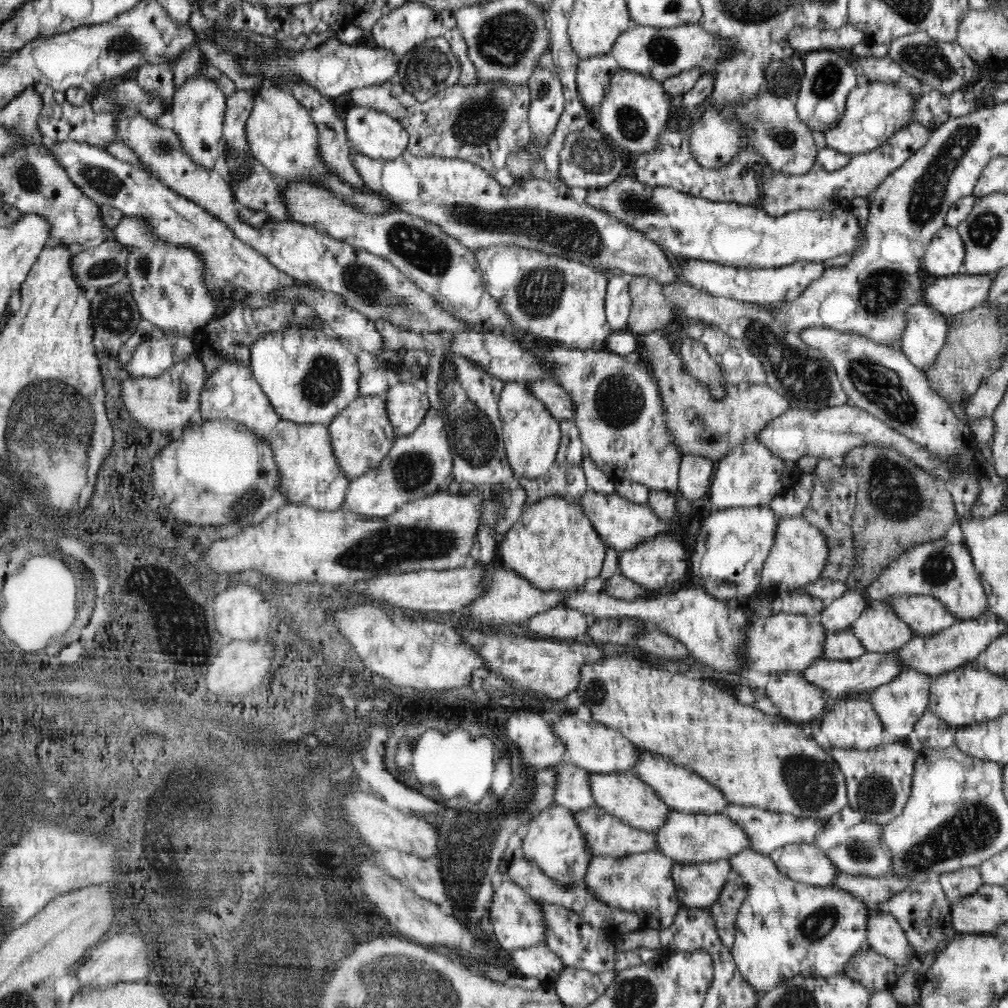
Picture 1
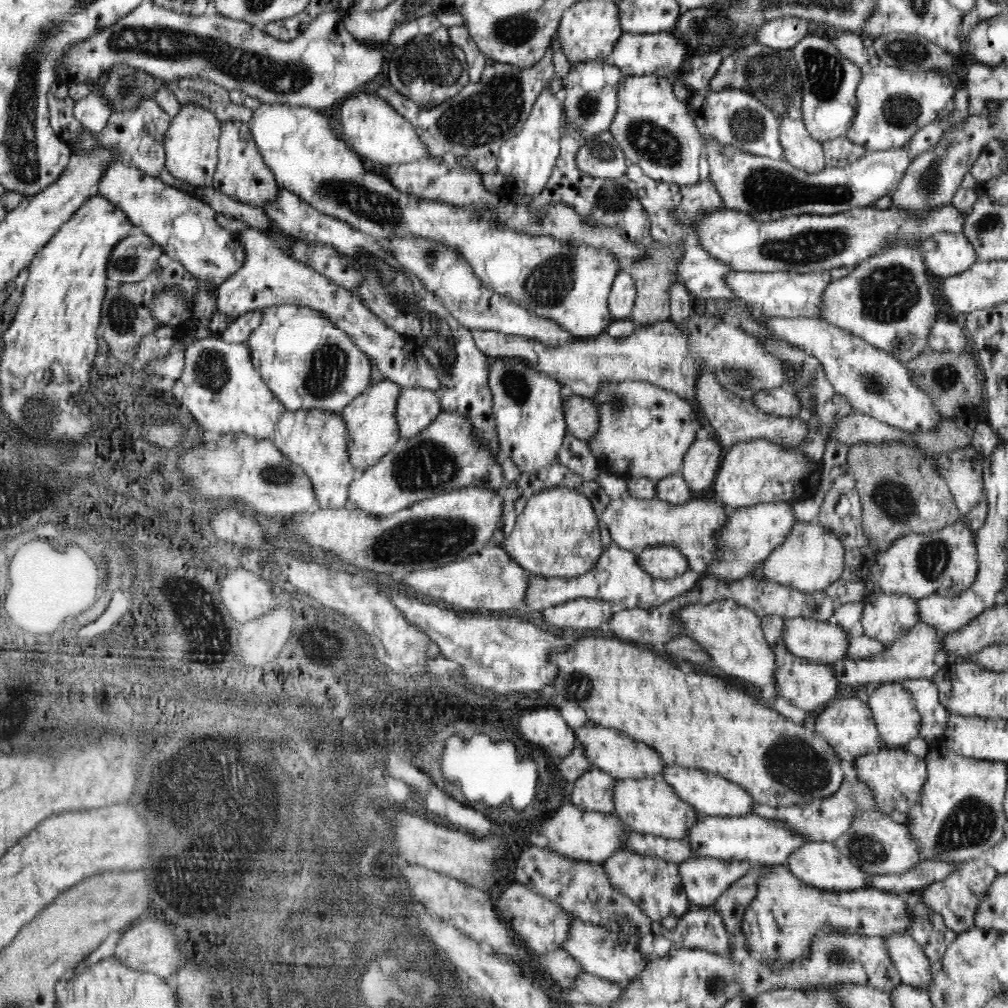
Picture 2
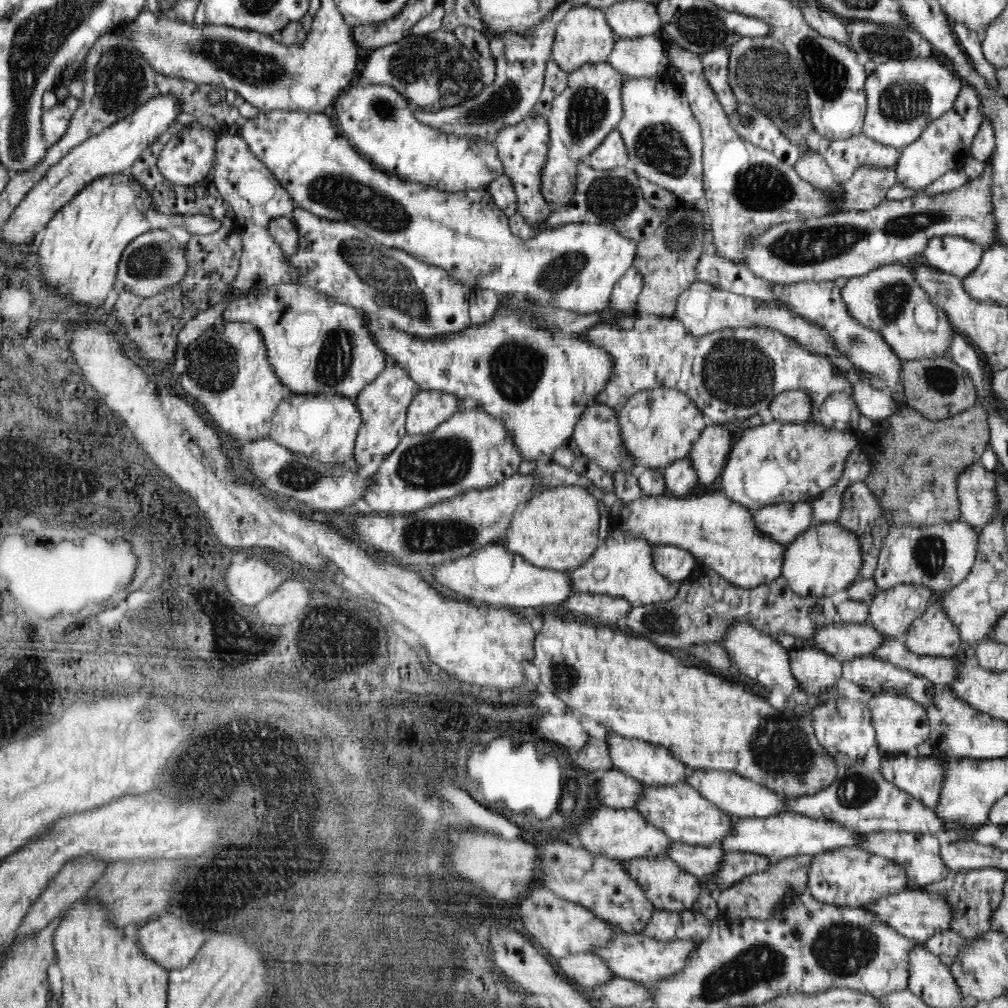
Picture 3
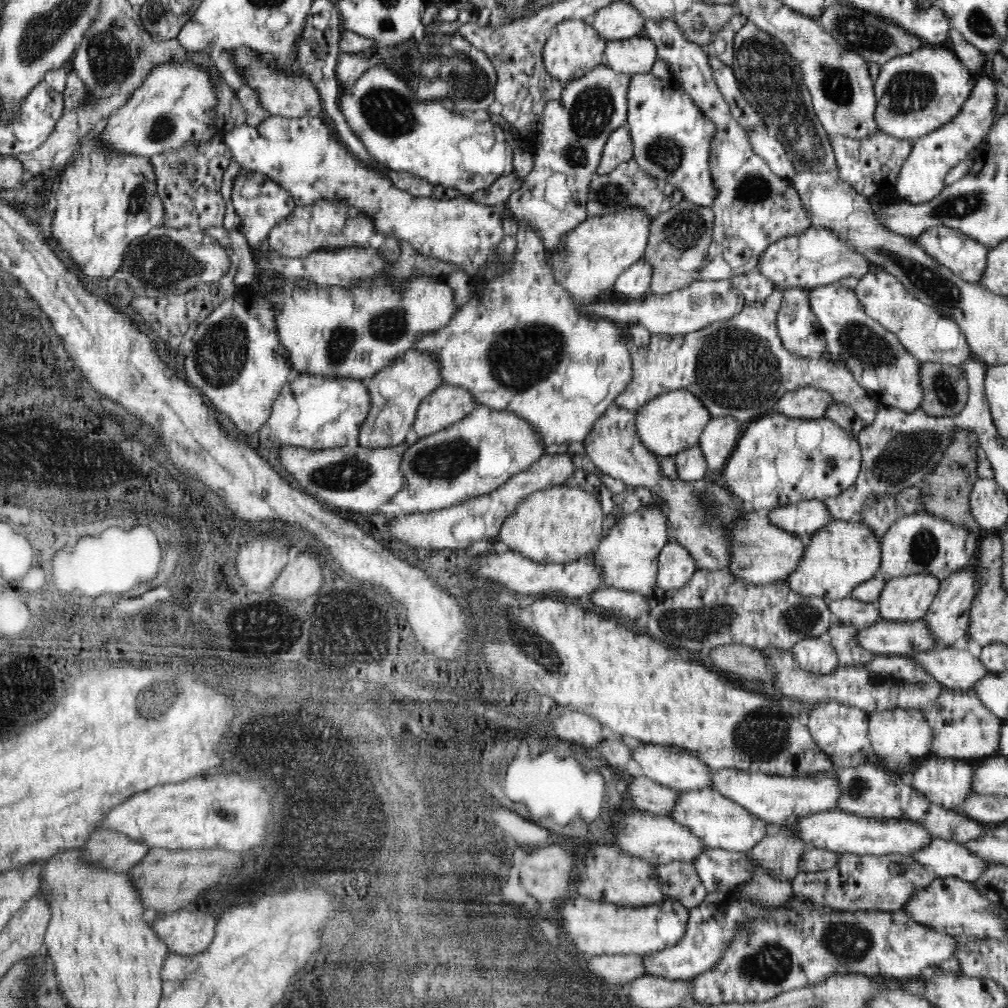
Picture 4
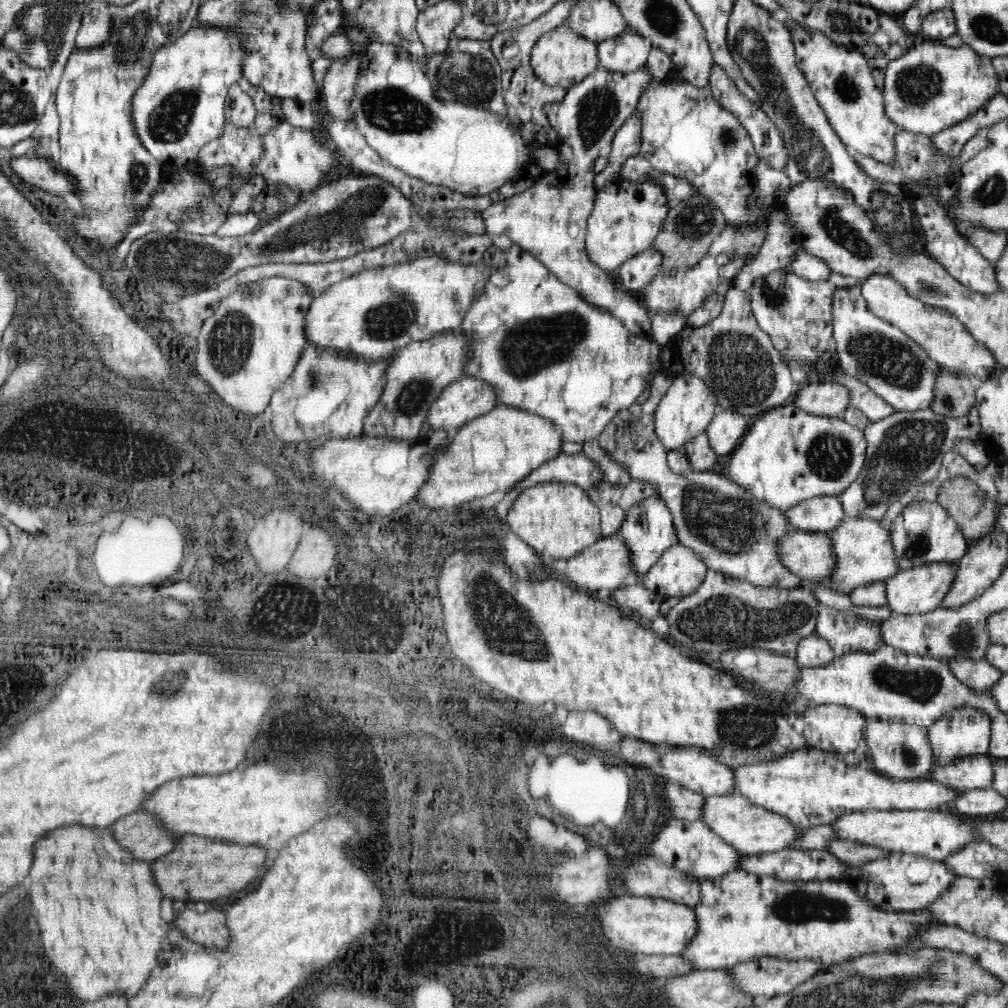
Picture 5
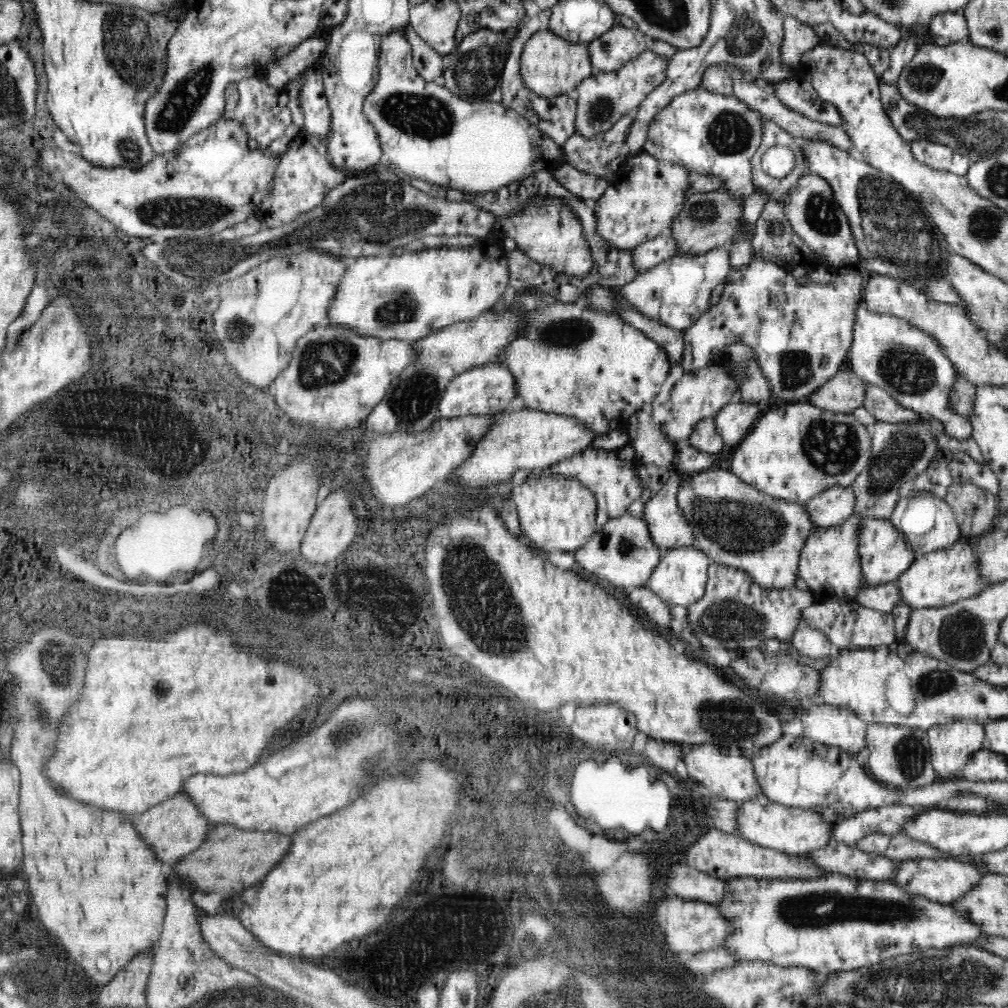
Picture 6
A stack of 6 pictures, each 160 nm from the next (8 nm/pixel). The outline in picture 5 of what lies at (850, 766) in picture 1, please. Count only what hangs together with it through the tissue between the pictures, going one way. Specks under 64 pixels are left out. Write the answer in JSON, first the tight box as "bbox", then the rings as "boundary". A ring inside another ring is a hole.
{"bbox":[930,754,994,794],"boundary":[[[989,754],[960,757],[950,766],[934,764],[930,770],[932,781],[942,783],[964,794],[969,790],[991,787],[994,778],[993,757]]]}

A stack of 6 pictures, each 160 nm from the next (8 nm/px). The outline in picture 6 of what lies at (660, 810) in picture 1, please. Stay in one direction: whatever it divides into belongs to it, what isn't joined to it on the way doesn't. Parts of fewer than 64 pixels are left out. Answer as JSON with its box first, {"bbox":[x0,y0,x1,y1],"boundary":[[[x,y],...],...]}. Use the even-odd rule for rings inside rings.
{"bbox":[737,794,833,856],"boundary":[[[759,794],[756,798],[740,803],[738,809],[737,832],[740,838],[756,846],[778,850],[790,856],[802,856],[812,851],[824,849],[833,841],[832,825],[820,814],[810,810],[787,808],[776,805],[766,796]]]}

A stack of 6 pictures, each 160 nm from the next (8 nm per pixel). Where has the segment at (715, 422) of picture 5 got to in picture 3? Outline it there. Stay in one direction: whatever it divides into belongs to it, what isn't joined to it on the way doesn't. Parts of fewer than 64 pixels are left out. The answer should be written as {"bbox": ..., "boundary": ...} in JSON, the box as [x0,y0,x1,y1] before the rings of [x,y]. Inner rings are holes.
{"bbox":[689,424,732,485],"boundary":[[[706,424],[689,452],[691,465],[700,484],[708,485],[720,478],[732,448],[732,434],[722,424]]]}

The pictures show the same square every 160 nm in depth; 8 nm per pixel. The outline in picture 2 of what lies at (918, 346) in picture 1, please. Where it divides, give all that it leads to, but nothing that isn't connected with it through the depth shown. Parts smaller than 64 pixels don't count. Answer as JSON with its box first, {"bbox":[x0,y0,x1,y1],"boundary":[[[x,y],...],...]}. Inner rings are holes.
{"bbox":[928,318,969,350],"boundary":[[[938,318],[936,323],[930,327],[930,337],[928,338],[928,350],[965,350],[969,337],[958,324],[946,320],[946,318]]]}

